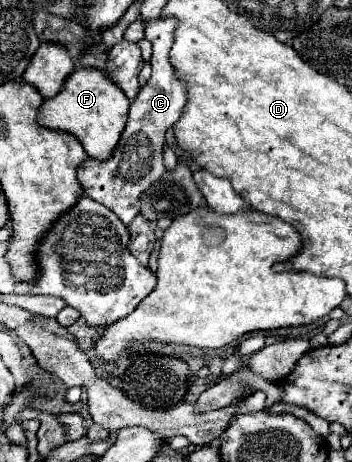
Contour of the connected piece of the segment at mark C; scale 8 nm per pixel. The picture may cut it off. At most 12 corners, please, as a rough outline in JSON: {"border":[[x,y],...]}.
{"border":[[174,18],[148,20],[152,78],[104,162],[78,170],[84,196],[126,226],[166,172],[164,134],[186,106],[168,60]]}

